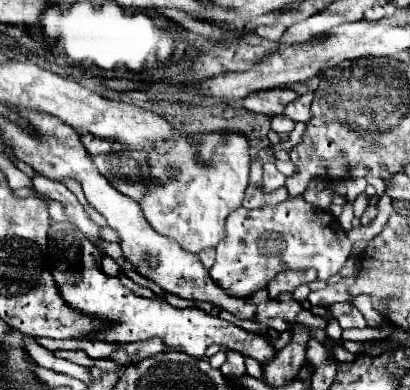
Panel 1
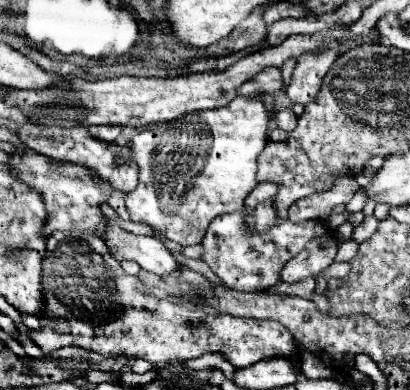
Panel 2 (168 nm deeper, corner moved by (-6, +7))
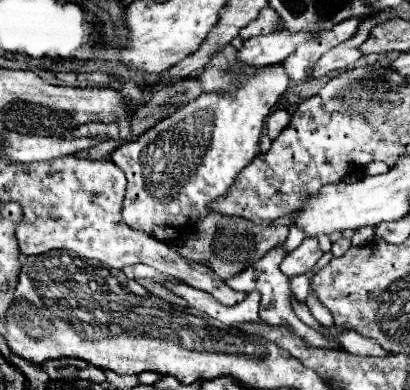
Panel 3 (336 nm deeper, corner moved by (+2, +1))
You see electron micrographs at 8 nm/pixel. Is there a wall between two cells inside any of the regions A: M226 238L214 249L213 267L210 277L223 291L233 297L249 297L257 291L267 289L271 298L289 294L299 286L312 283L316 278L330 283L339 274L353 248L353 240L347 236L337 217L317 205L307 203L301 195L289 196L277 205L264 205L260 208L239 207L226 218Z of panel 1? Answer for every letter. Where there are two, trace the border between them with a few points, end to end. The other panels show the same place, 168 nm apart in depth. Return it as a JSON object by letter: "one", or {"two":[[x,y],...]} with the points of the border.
{"A":{"two":[[317,277],[313,269],[282,270],[266,286],[267,288]]}}

